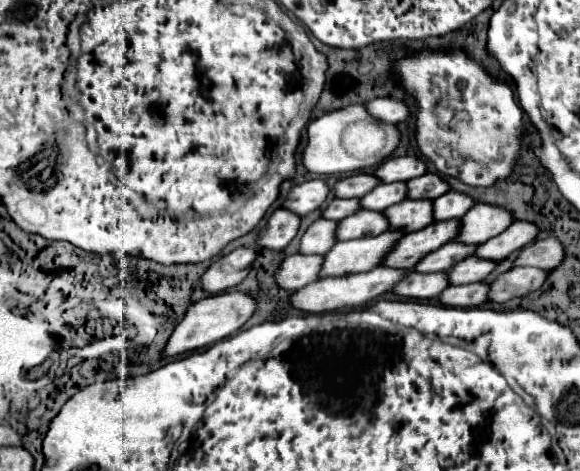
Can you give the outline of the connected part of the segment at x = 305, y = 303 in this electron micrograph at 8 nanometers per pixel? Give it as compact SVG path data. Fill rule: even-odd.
M379 265L373 271L367 273L353 273L353 275L343 275L343 277L325 277L319 279L317 283L303 287L301 291L291 295L291 303L297 309L309 311L309 313L323 313L323 311L339 311L345 307L359 307L365 305L369 301L373 301L375 297L393 291L393 287L397 283L401 283L405 277L409 275L407 269L393 269L387 265Z

